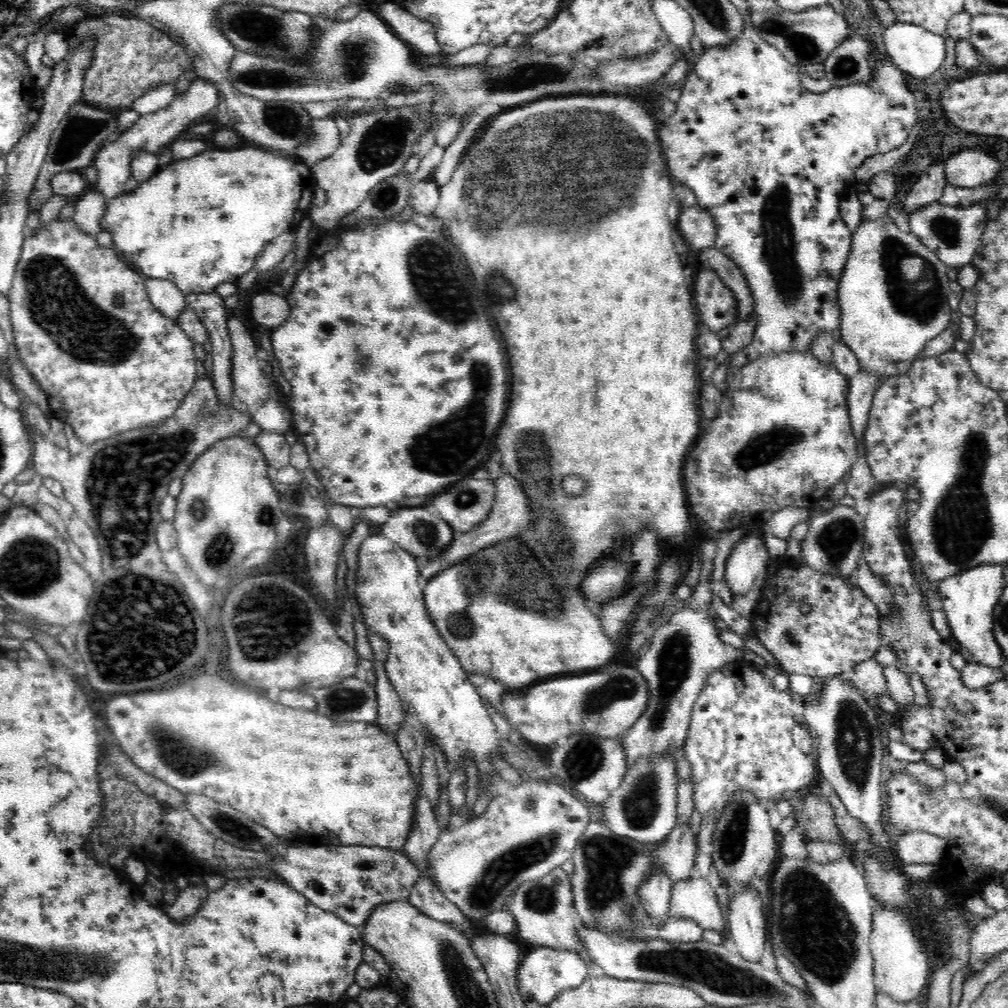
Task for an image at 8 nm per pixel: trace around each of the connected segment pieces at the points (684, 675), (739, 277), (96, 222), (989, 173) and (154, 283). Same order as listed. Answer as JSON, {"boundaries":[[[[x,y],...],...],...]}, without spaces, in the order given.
{"boundaries":[[[[709,606],[706,610],[692,610],[691,608],[680,608],[678,612],[670,613],[671,617],[666,624],[661,624],[654,634],[648,637],[650,648],[646,650],[646,654],[635,661],[635,667],[638,672],[646,679],[648,687],[648,704],[640,718],[627,730],[622,738],[621,743],[625,754],[627,768],[630,768],[636,758],[648,758],[652,754],[674,754],[676,750],[680,750],[685,743],[691,714],[700,694],[701,688],[707,681],[711,672],[722,670],[724,664],[732,662],[745,663],[746,658],[742,652],[732,645],[726,645],[718,639],[718,628],[714,623],[715,611],[714,607]]],[[[715,246],[701,250],[697,267],[699,269],[704,268],[704,262],[710,264],[710,268],[718,273],[724,284],[734,293],[737,309],[739,310],[737,318],[748,318],[755,308],[754,298],[752,298],[744,273],[736,266],[733,260],[730,260],[725,253]]],[[[93,188],[76,202],[73,221],[84,234],[96,235],[101,231],[100,219],[106,214],[106,210],[106,197]]],[[[964,150],[946,160],[947,184],[957,188],[977,188],[1000,178],[998,160],[982,150]]],[[[146,277],[144,284],[154,308],[166,318],[174,321],[187,308],[186,295],[171,280]]]]}

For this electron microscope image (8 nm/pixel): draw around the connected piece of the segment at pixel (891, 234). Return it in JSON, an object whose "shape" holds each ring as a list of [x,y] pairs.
{"shape":[[[886,215],[879,219],[862,218],[860,226],[856,230],[852,230],[852,250],[850,250],[850,256],[844,264],[844,272],[840,276],[840,284],[838,284],[838,303],[842,307],[842,319],[841,319],[841,340],[843,343],[852,350],[856,355],[861,368],[866,372],[877,372],[877,374],[883,374],[882,380],[889,375],[894,374],[896,366],[900,362],[912,363],[918,358],[918,354],[924,350],[924,346],[936,338],[940,332],[944,332],[946,328],[951,324],[952,309],[948,305],[948,283],[951,278],[947,274],[947,266],[936,256],[935,252],[932,252],[914,233],[900,231],[893,220]]]}

